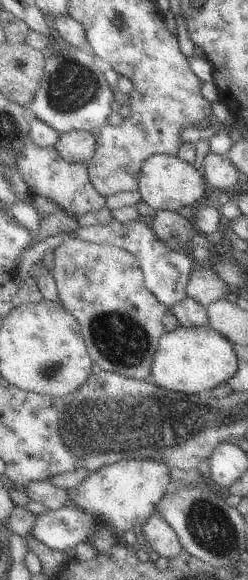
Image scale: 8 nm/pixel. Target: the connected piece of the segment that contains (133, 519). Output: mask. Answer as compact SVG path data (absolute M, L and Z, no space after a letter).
M157 459L120 460L97 469L97 472L90 473L76 489L67 491L72 502L71 506L89 511L102 520L96 535L89 542L98 550L98 554L108 553L113 547L117 546L116 540L119 537L123 537L124 532L131 529L134 530L137 524L143 526L150 516L155 514L158 502L174 486L169 472L171 472L171 467L167 463Z

